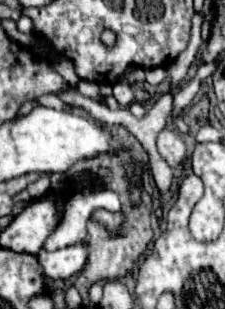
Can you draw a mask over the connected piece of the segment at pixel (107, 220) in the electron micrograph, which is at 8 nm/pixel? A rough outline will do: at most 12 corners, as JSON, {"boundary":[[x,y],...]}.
{"boundary":[[96,210],[92,216],[112,232],[122,224],[120,212]]}

